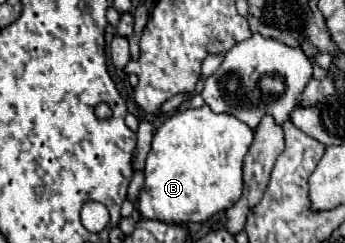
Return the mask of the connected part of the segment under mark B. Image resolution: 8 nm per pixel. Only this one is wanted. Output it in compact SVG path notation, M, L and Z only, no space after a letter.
M209 106L187 108L171 114L153 134L151 152L147 154L145 182L139 192L137 210L143 218L161 222L207 222L215 214L231 208L243 190L243 156L253 142L253 130L229 114L215 114Z

